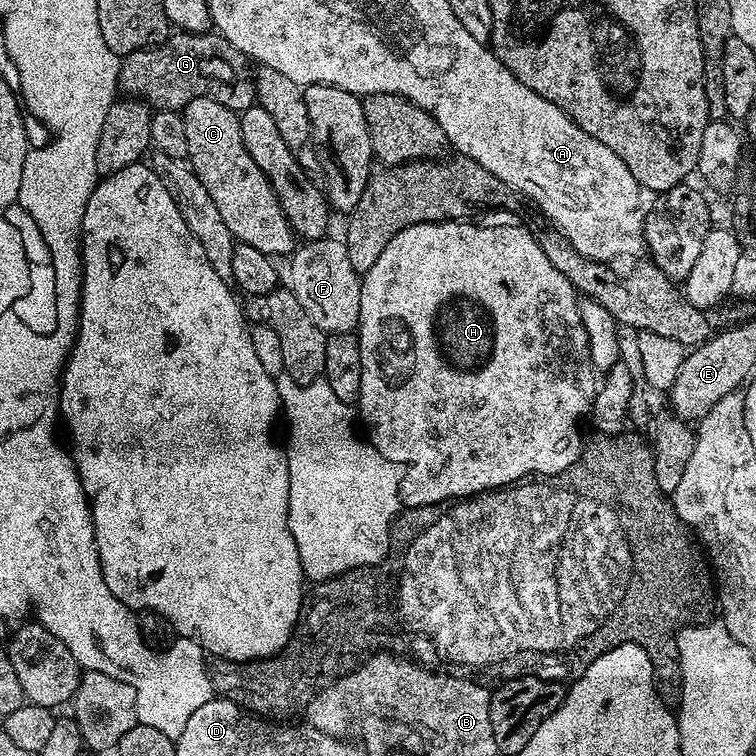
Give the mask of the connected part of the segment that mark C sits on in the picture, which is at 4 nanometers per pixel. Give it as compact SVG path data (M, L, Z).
M205 96L194 98L194 102L183 108L182 115L186 122L187 163L198 182L206 186L206 194L214 198L214 206L218 206L232 239L254 246L254 250L262 250L262 254L273 258L287 257L297 247L298 237L266 174L246 151L239 115L222 106L222 102L214 102L214 98Z

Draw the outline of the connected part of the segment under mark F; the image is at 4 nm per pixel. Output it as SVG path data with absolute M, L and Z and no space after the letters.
M325 238L301 243L291 253L292 265L288 268L290 291L302 302L302 310L314 318L314 326L318 326L326 334L333 332L352 332L360 323L361 273L350 266L350 258L346 254L343 239Z

